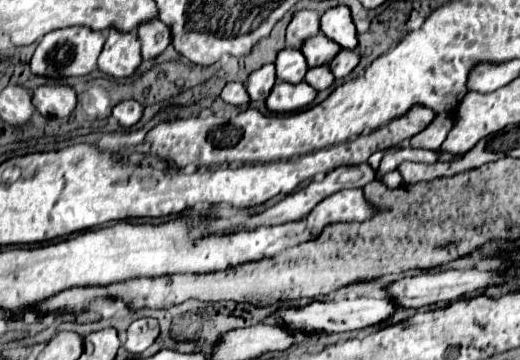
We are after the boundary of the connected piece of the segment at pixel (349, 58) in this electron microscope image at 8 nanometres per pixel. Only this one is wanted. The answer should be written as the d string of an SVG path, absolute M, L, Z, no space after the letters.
M342 48L332 60L330 60L330 70L332 70L332 74L340 80L340 78L344 78L344 76L348 76L354 68L356 68L356 64L360 62L360 54L356 52L356 50L346 50L346 48Z

